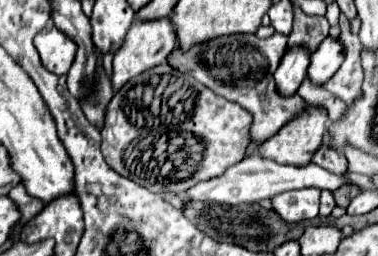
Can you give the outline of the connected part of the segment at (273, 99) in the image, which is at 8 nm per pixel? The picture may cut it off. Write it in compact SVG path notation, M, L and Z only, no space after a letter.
M275 33L269 39L259 39L255 35L225 35L225 37L215 37L211 41L203 41L201 45L193 45L187 51L175 47L167 57L167 61L175 69L191 73L199 83L207 85L217 95L223 95L225 99L231 99L253 113L250 129L253 145L249 149L251 155L259 143L275 135L289 119L301 113L307 105L299 95L283 97L277 93L273 73L285 49L287 49L287 37L279 33Z

